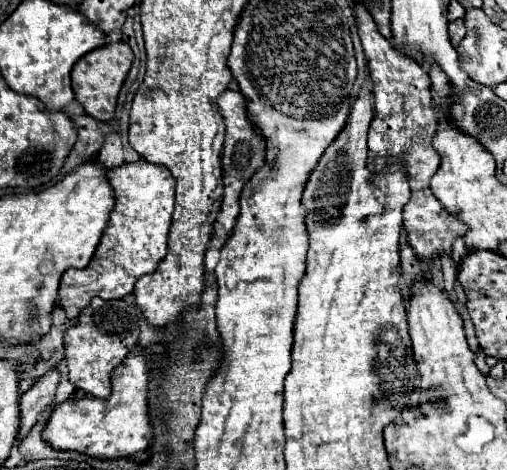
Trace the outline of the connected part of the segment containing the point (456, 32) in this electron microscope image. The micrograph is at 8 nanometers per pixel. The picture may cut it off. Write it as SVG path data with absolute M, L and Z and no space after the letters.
M456 19L456 21L452 21L452 23L448 25L448 31L450 31L450 41L452 41L452 45L456 47L456 45L462 41L462 37L466 35L464 19Z

